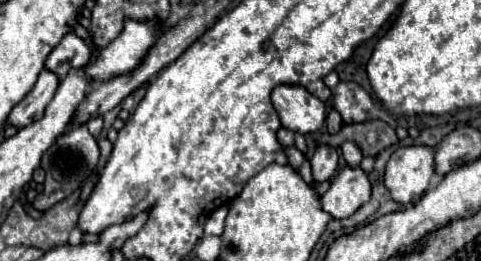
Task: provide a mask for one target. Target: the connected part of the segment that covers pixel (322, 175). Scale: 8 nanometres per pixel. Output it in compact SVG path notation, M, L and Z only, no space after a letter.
M321 145L317 147L315 155L311 157L311 171L313 171L313 181L323 183L329 181L337 169L337 151L335 147L329 145Z

